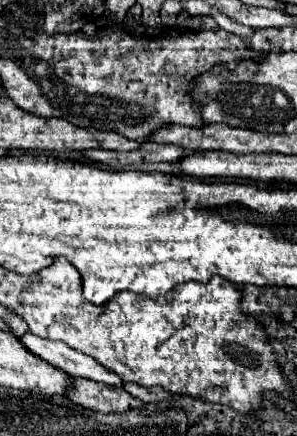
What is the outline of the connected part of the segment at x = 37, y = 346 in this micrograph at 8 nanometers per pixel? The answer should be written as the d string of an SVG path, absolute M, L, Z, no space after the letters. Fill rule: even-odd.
M27 332L21 342L41 360L49 362L51 366L71 374L73 378L89 378L95 382L103 382L109 386L123 386L123 380L119 380L119 376L115 376L115 372L103 368L103 364L99 364L95 358L81 354L73 348L69 348L65 342L55 342L55 340L45 340L39 338L31 332Z

